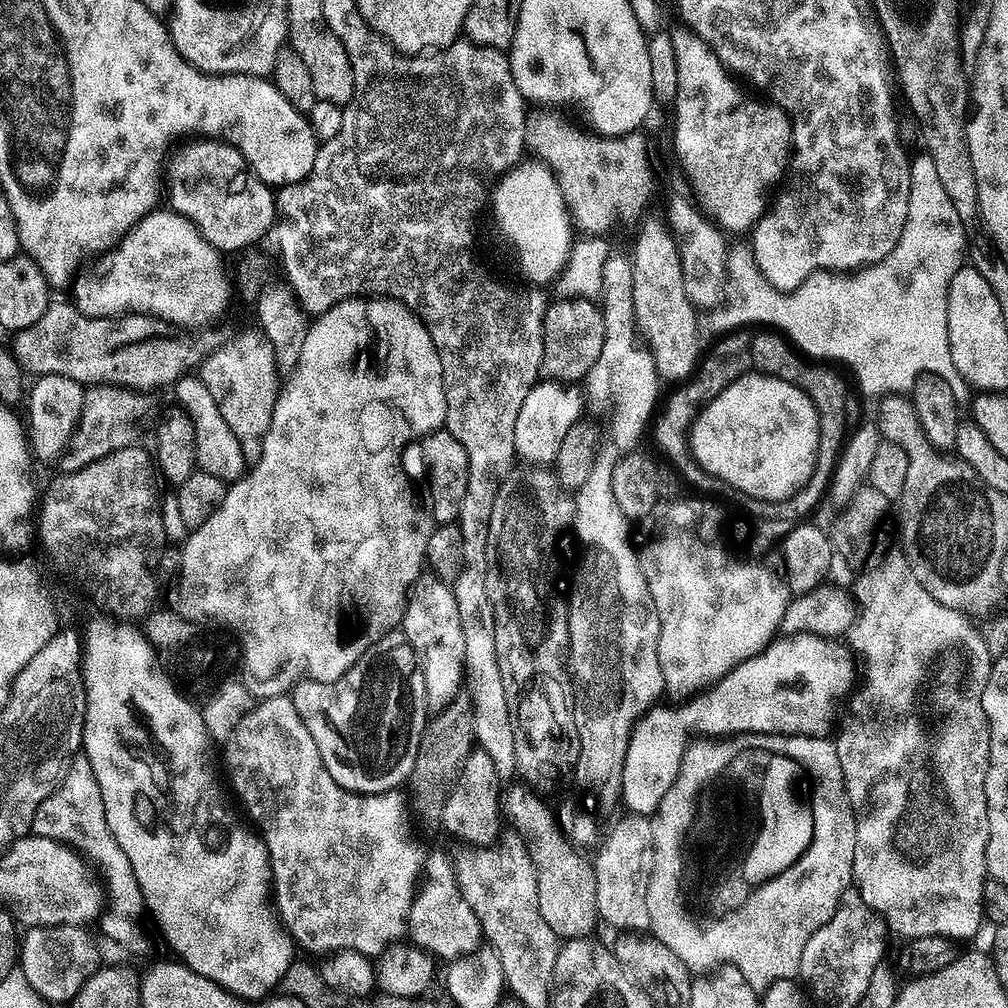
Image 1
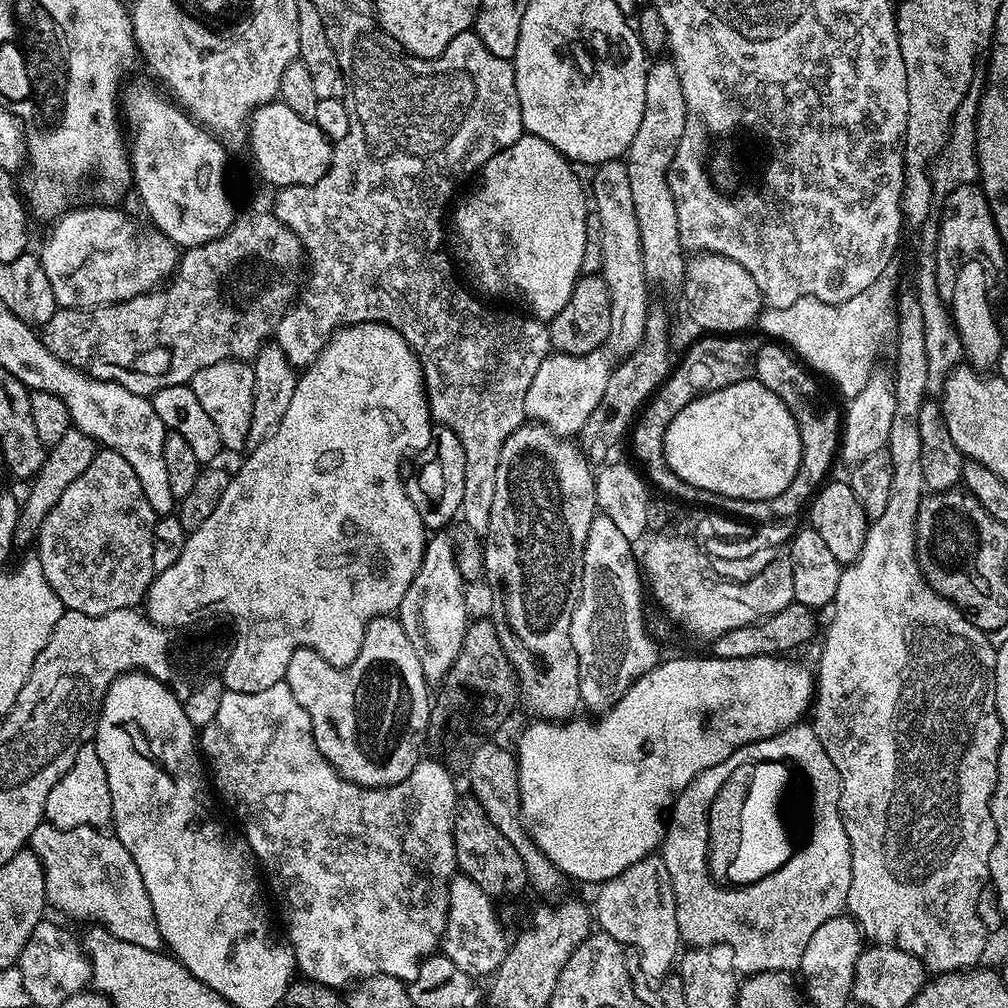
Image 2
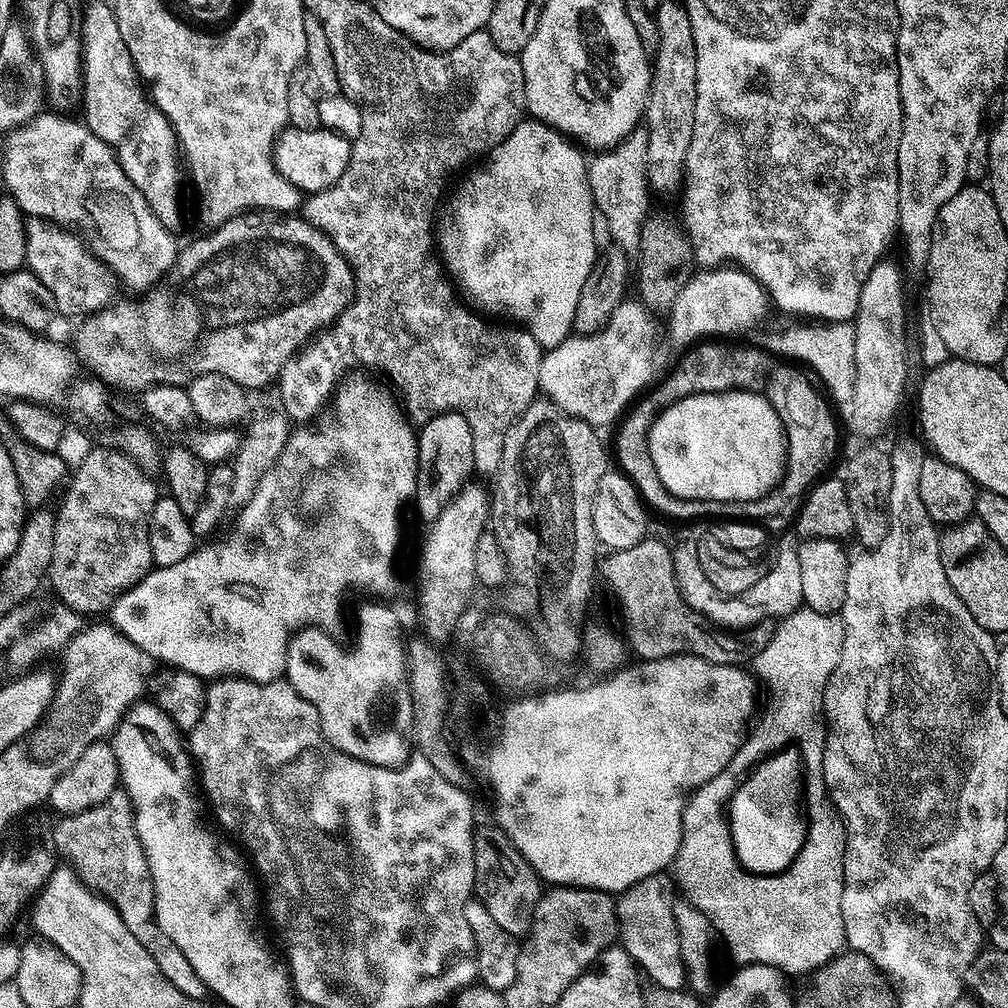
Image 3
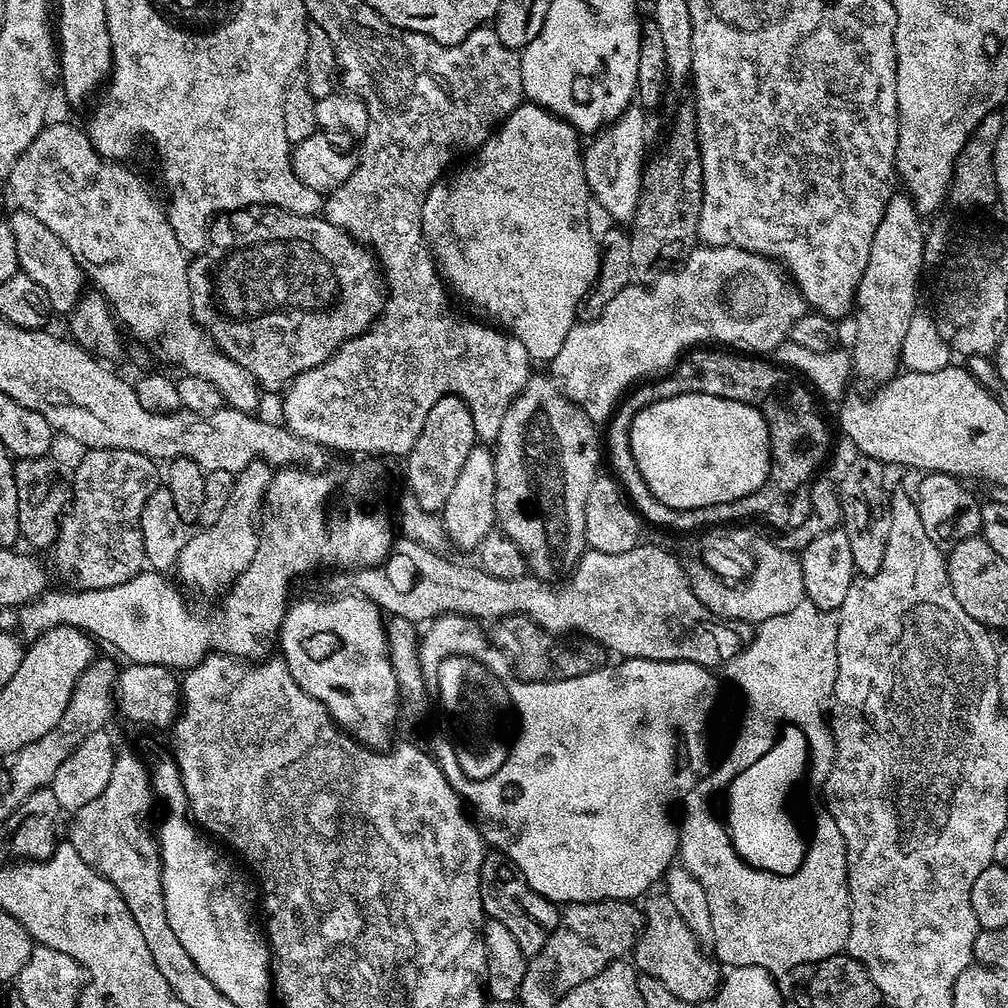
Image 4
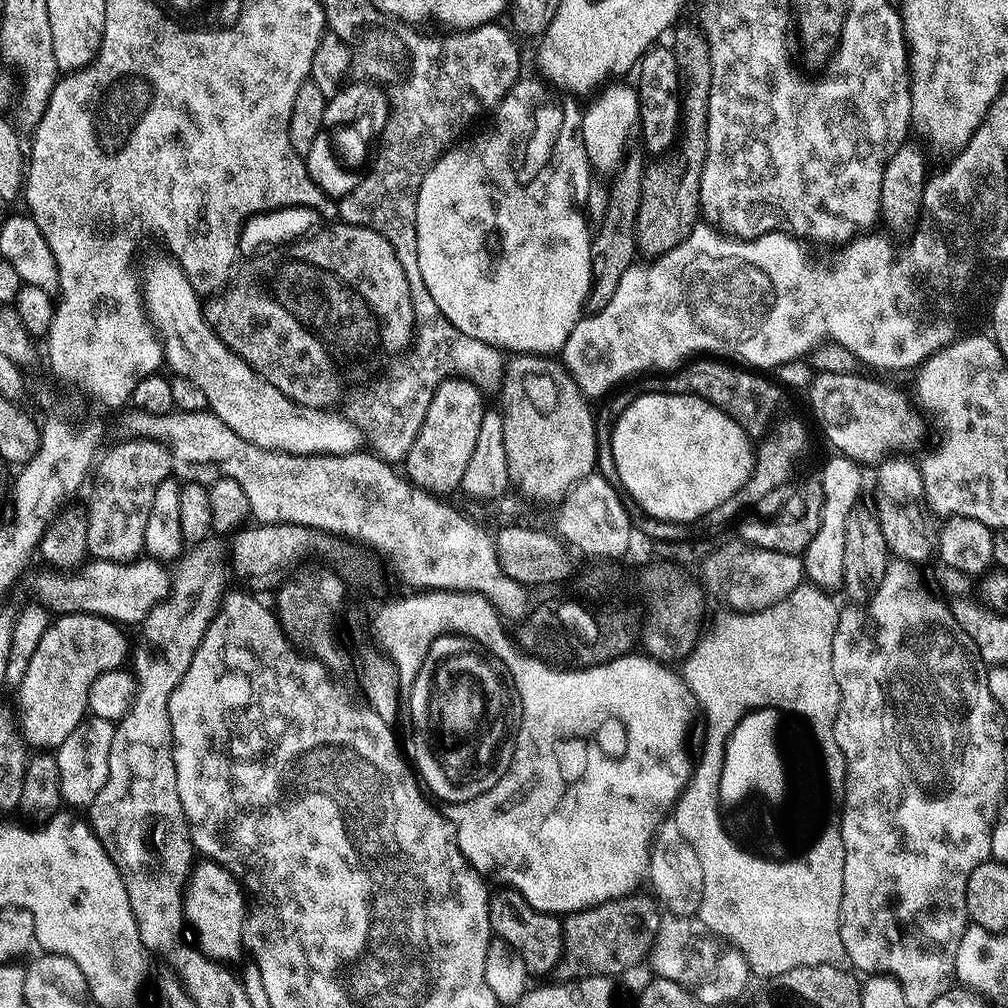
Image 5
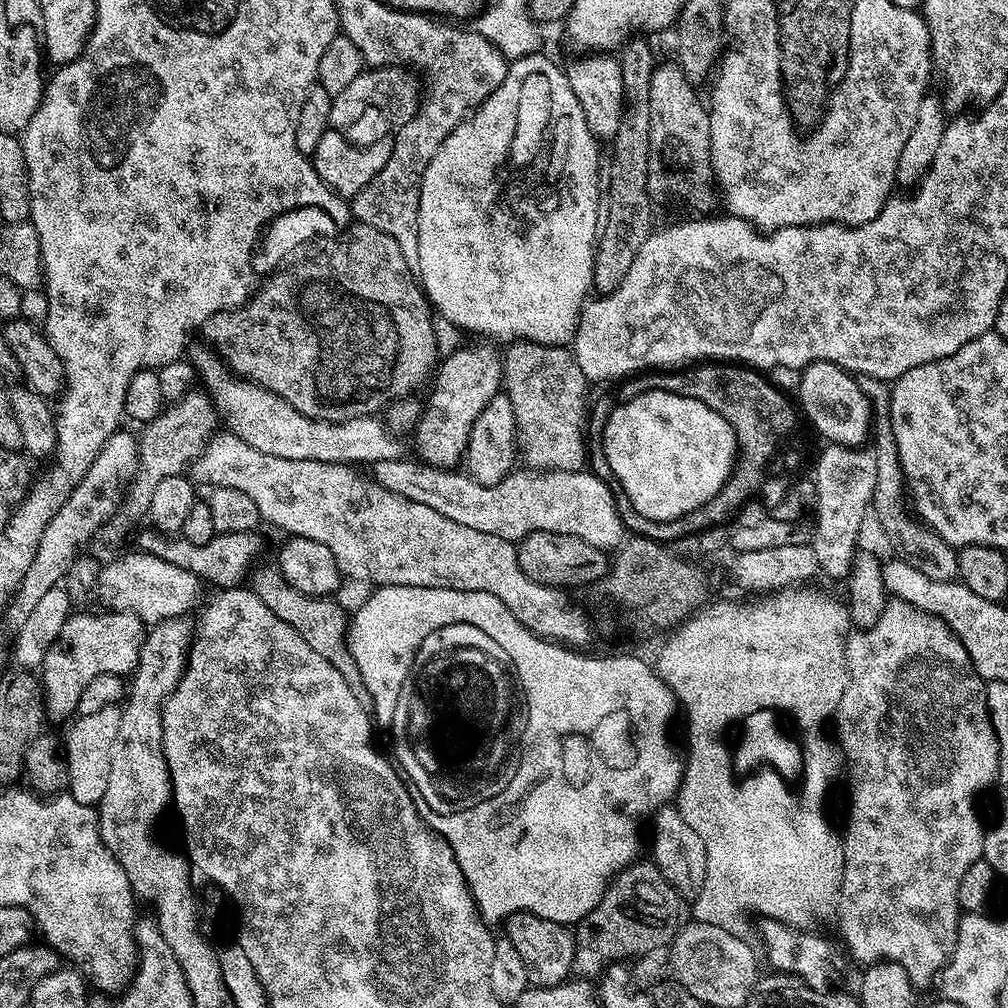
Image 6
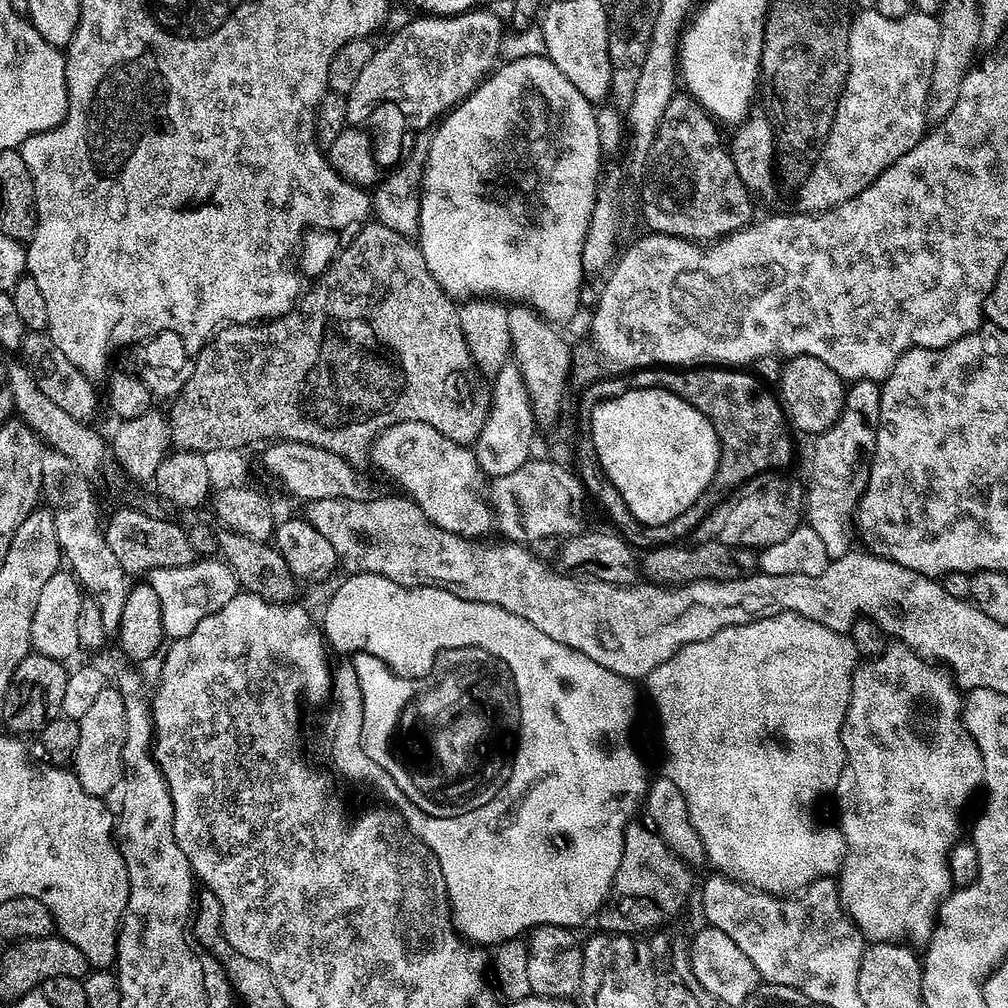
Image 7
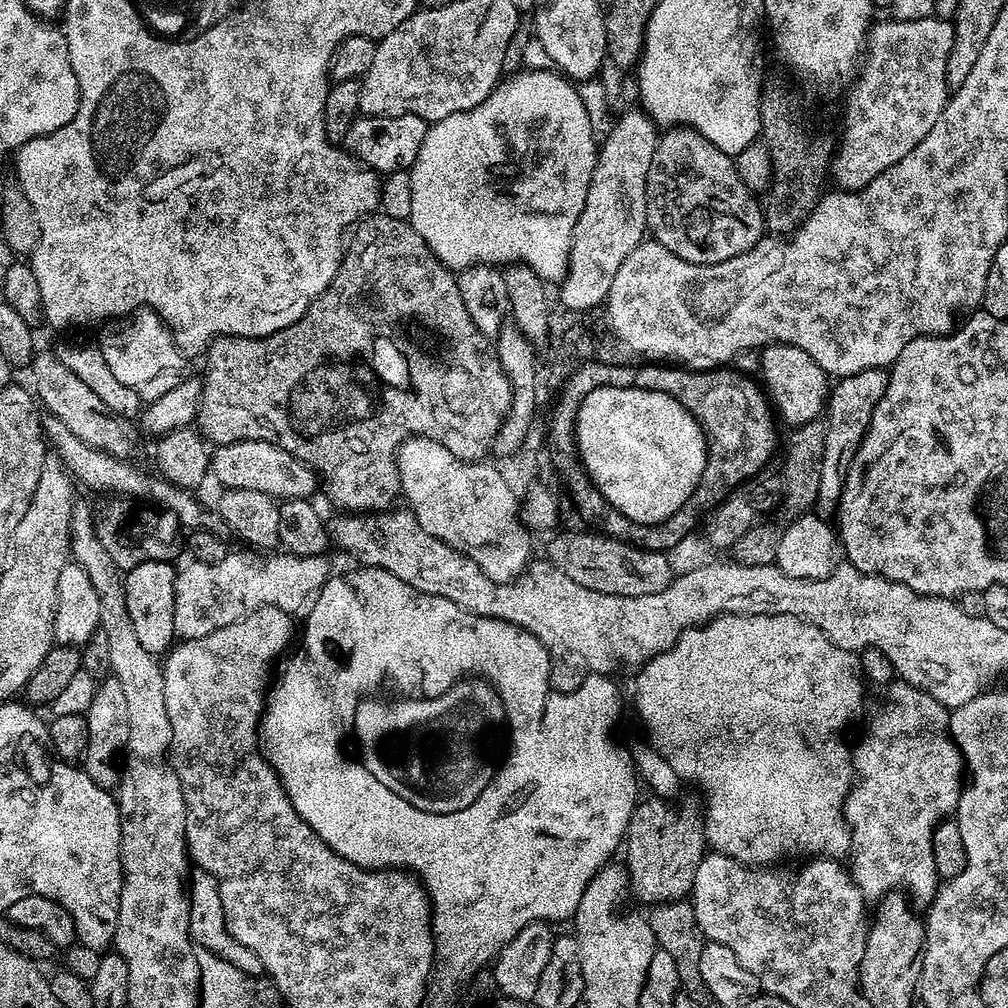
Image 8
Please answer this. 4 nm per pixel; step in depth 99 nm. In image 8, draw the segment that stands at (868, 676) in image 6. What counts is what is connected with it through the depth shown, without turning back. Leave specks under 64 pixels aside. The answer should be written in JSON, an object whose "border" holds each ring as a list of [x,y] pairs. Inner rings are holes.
{"border":[[[892,682],[886,691],[888,701],[869,718],[864,737],[857,742],[856,748],[854,744],[851,753],[855,780],[843,805],[843,816],[851,829],[850,871],[865,901],[879,902],[888,892],[903,890],[913,905],[928,906],[938,891],[932,841],[934,830],[941,820],[955,813],[966,765],[947,733],[949,709],[913,684]]]}

